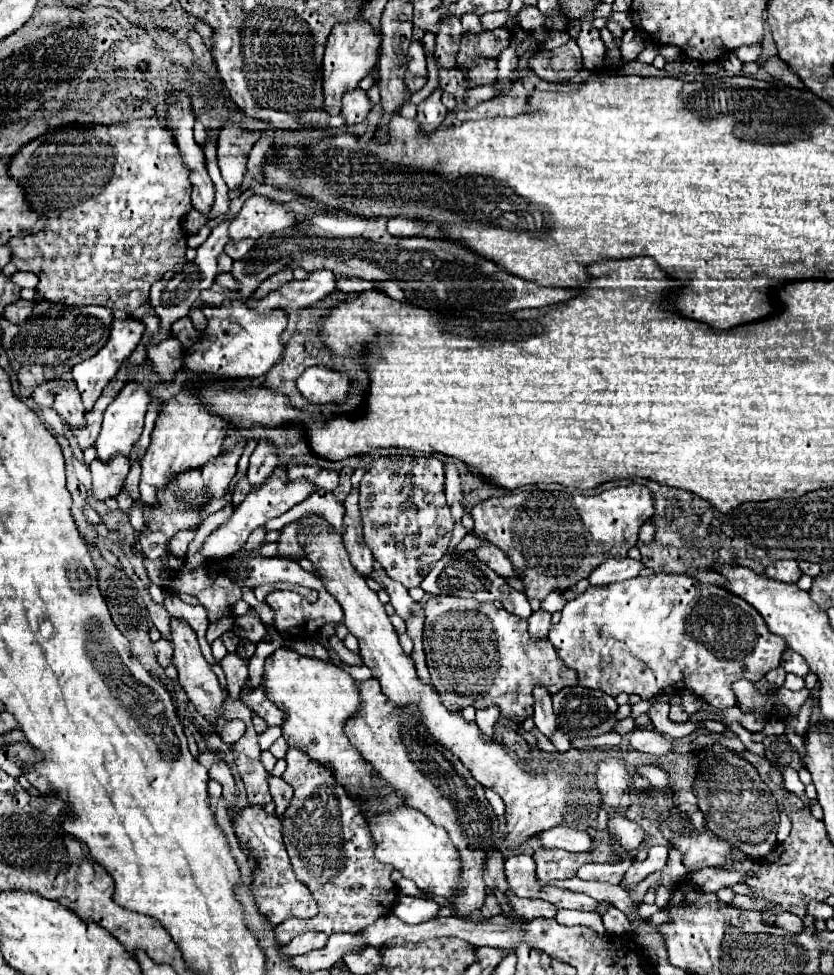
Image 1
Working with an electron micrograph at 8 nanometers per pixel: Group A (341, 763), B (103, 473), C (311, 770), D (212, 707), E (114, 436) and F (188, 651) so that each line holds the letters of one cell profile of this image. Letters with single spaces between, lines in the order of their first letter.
A
B
C
D F
E

